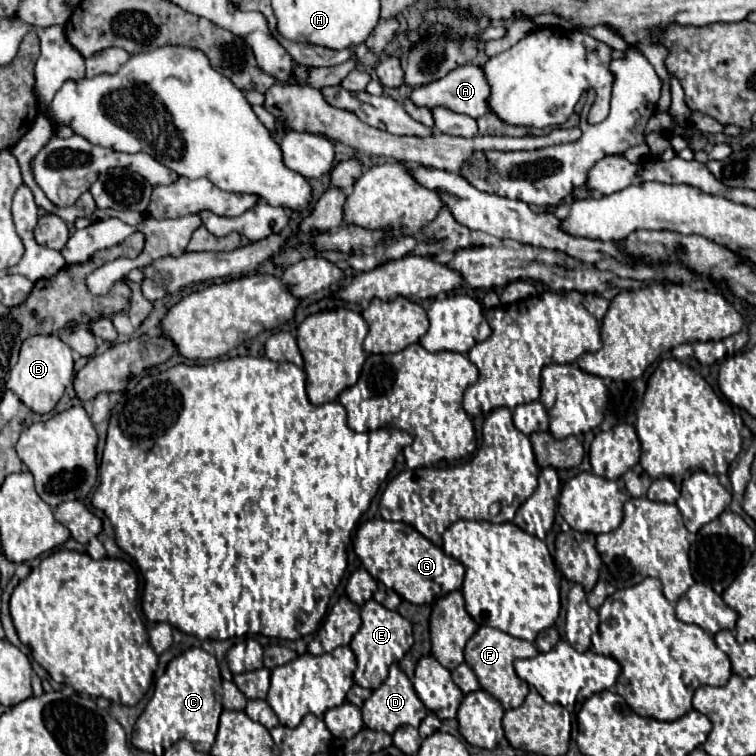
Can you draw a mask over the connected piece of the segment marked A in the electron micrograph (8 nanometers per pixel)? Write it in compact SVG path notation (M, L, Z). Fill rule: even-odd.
M464 64L464 66L454 68L448 76L436 80L436 82L430 82L426 86L420 86L420 88L412 90L410 100L418 106L426 106L426 108L446 106L452 112L460 112L460 114L468 114L472 118L480 118L486 112L490 112L488 94L490 94L490 86L488 86L488 80L484 78L484 70L476 64Z

